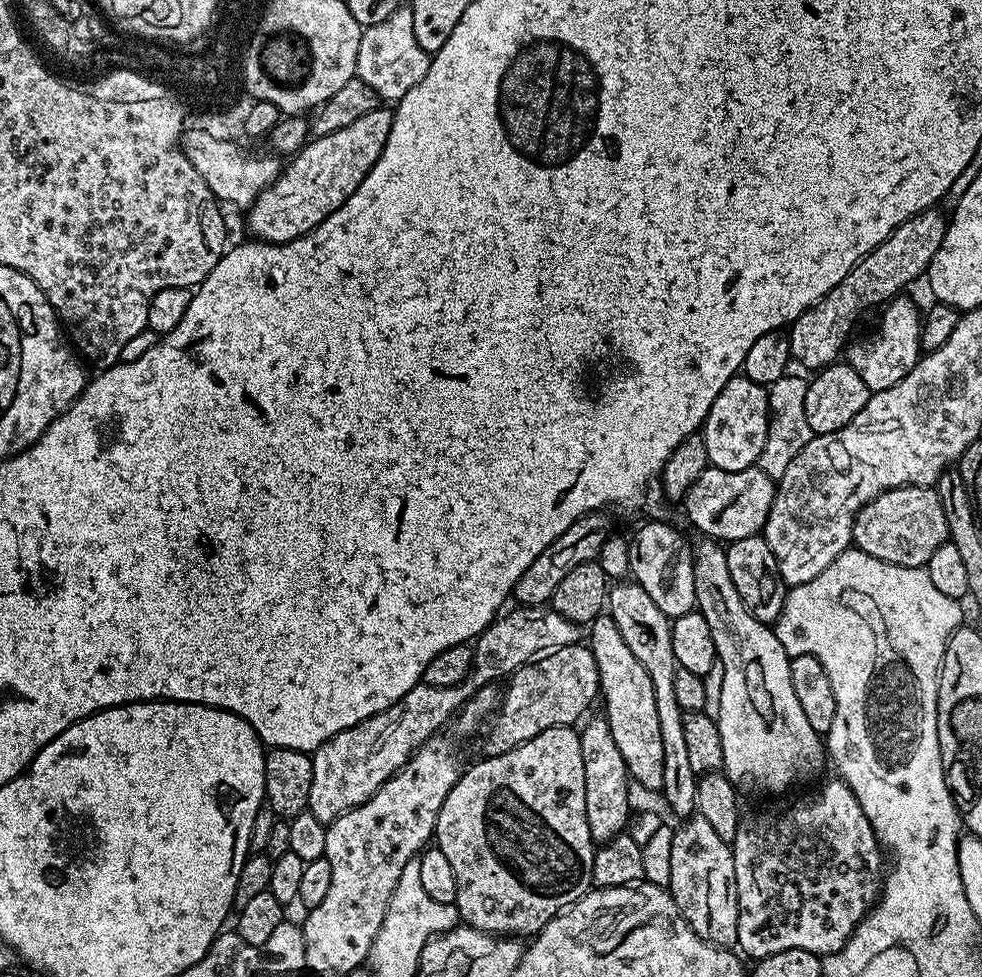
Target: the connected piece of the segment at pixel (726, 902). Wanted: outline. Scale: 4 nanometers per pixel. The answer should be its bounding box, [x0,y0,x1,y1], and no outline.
[666,814,738,946]

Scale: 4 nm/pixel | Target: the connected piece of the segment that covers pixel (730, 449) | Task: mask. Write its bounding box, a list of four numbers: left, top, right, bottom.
[702,374,768,470]

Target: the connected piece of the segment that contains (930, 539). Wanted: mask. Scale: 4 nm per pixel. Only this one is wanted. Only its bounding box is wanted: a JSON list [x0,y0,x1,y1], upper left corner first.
[852,486,949,568]

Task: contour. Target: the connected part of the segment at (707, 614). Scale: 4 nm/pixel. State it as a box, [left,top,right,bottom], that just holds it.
[692,538,826,794]

